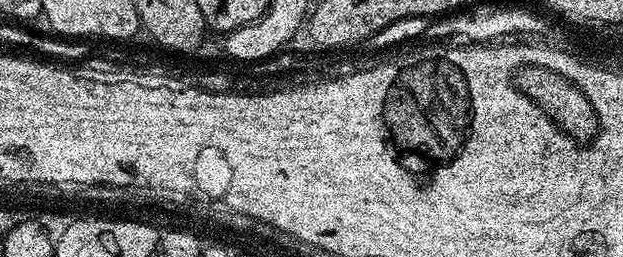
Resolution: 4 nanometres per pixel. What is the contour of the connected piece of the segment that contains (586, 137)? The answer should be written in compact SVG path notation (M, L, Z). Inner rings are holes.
M516 62L516 66L508 71L508 86L524 98L524 102L532 102L540 114L544 114L544 122L560 134L560 138L576 145L589 146L599 141L603 123L600 111L596 110L596 98L576 82L576 78L568 78L568 74L560 74L560 70L552 70L548 62ZM549 82L553 83L548 86Z

